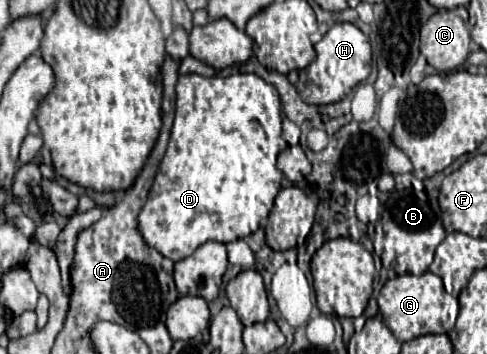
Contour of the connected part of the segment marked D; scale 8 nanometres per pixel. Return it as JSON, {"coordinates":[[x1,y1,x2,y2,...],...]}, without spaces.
{"coordinates":[[235,72,227,77,203,77,203,75,181,75,179,83,177,83,177,107,175,107,175,121,173,121,173,129,171,129,171,139,169,139,169,147,165,157,159,163,157,175,155,175,155,189,149,189,147,201,137,217,137,231,141,233,143,241,157,249,163,257,171,259,171,261,181,261,187,255,191,255,199,245,207,243,207,241,217,241,217,243,231,243,235,239,243,239,251,233,255,233,261,225,263,219,267,219,271,207,273,207,273,199,281,189,281,171,275,167,277,155,287,147,287,141,281,137,281,99,279,93,275,91,275,87,271,87,269,83,265,83,259,75,253,73]]}

